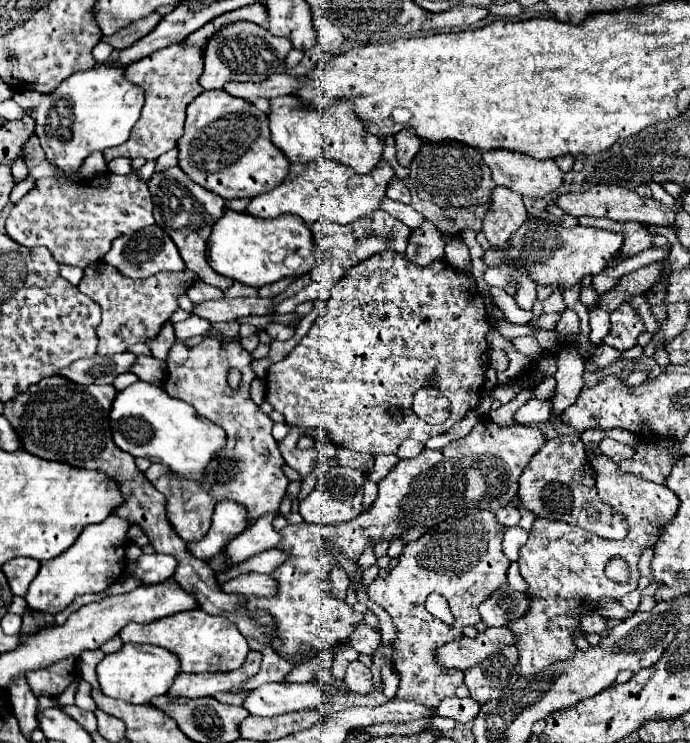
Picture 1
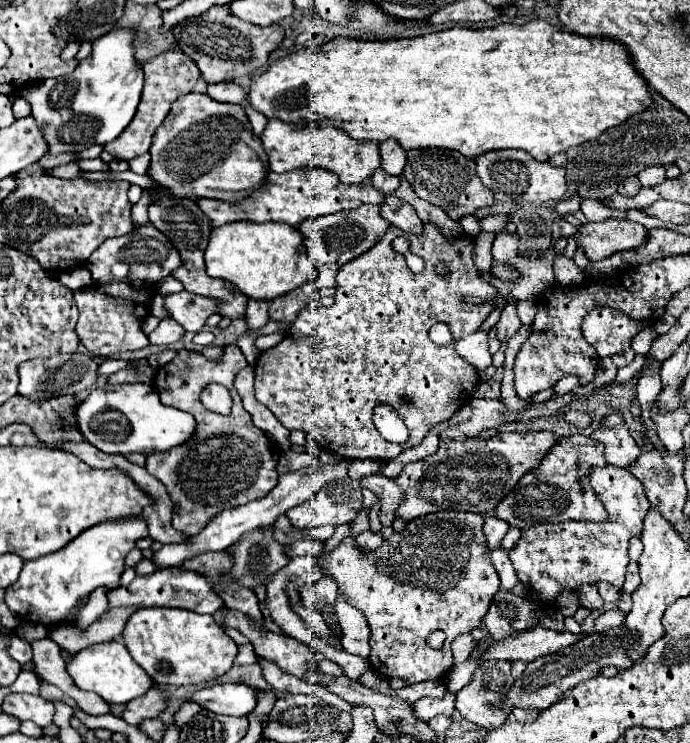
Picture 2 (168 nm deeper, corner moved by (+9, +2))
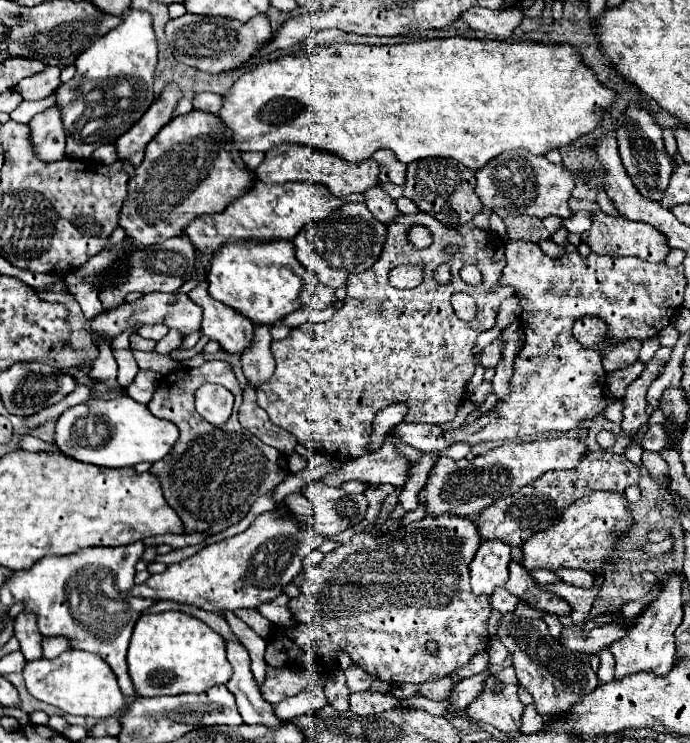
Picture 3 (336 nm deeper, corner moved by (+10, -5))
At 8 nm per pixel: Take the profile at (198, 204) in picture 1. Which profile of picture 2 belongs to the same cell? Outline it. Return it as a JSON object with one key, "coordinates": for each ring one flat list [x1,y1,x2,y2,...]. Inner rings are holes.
{"coordinates":[[157,194,157,200,149,206,149,222,163,232,173,246,177,248,177,252,181,254,183,264,171,274,175,280,179,280,187,292,193,294,203,294,209,298,219,298,221,304,221,314,229,316,229,318,239,318,245,314,245,306,247,306,247,296,243,296,241,292,237,292,237,288,233,288,233,284,225,282,225,280,217,280,217,278,209,278,205,272,205,262,203,262,203,250,207,246,209,234,211,234,211,220,209,216,205,216,199,208,199,204,195,200,189,198,177,198,177,196,167,196,167,194]]}

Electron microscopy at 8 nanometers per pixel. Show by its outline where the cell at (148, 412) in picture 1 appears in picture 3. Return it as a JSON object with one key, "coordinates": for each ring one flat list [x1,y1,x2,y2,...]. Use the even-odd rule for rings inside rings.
{"coordinates":[[132,397,116,399,90,399,82,405,70,407,58,417,52,443,66,457,100,467,132,467,142,461,156,463,164,459,178,439,174,423,156,419,146,405,136,403]]}

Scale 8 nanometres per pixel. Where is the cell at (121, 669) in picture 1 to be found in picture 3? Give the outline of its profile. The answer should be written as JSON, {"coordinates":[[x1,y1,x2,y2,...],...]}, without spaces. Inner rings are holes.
{"coordinates":[[64,651,60,657,46,661,28,661,24,669,26,689,32,697,54,705,70,715,82,715,82,717,94,717,104,719,118,715,122,707,126,705,124,695,120,695,120,687,116,683,116,675,112,669,96,655,86,651]]}

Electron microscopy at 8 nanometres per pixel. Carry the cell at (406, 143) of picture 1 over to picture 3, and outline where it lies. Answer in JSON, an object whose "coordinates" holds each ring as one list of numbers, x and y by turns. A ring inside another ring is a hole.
{"coordinates":[[380,149,380,151,376,151,376,153,372,155,372,159,380,165,380,175,378,175,378,179,380,179,382,183,402,185,402,183,406,181,406,165,400,163,400,161,392,155,392,151]]}

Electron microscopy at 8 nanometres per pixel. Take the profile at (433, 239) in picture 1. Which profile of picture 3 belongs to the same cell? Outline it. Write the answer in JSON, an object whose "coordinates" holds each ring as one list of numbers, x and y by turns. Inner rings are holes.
{"coordinates":[[380,185,368,189,368,191,364,193,364,197,366,197,368,211,370,211,378,221,382,221,382,223,388,225,396,215,400,215,396,203,392,201,392,197,390,197,386,191,382,191]]}

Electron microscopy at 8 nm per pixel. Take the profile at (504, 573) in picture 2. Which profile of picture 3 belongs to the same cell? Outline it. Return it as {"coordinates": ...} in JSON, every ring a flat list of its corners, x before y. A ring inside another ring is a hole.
{"coordinates":[[502,587,500,591,496,591,496,595,492,595,490,605,492,605,492,609,496,609,498,613,506,615,506,613,510,613,510,611,516,609,516,605,518,605,518,597,510,595,510,593]]}

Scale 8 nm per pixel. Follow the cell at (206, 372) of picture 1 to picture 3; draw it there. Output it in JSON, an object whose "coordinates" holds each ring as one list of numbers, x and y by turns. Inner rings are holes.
{"coordinates":[[206,361,202,367,196,367,196,369,180,369,180,371,174,371,166,377,162,377,158,381,158,387,156,387,156,393,154,393,154,399,148,403,148,409,152,415,160,417,160,419,166,419,166,421,172,421,178,431,180,431,180,437,178,441,174,443,172,451,168,453,168,457,156,461,152,467,150,467,150,473,156,473,156,477,160,479,160,485,162,485,162,491,164,491,164,497,166,501,170,503,170,507,178,513,178,517,182,519,184,527,186,527,186,533,194,533,194,531,206,531,206,533,220,533,224,529,228,529,230,525,238,523,240,519,246,517,248,509,252,507,252,503,260,497,260,495,266,495,268,491,272,491,278,483,282,483,286,479,286,475,290,473,288,471,288,463,284,461,284,453,280,453,278,449,262,443,258,437,254,437,250,431,242,429,240,423,238,423,238,405,242,403,242,391,240,391,240,385,234,377,234,371,232,367,226,363,226,361],[202,383,218,383,228,389,228,391,234,391,234,411,232,411,232,417,230,421,226,421,224,425,220,427,214,427,210,425,206,419,202,419,196,409,194,409,194,391,202,385]]}

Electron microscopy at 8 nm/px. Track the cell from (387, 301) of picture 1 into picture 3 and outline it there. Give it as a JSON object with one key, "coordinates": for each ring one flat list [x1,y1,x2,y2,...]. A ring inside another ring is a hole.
{"coordinates":[[428,213,416,215,400,215,396,221,388,225,388,239,384,245,384,255,364,273,350,275,346,283,346,299,344,305,334,313,334,317,326,323,306,323,296,327,286,339,272,341,272,355,276,361,276,371,272,379,256,389,258,405,268,413,270,421,292,433,302,445,330,455,336,461,356,459,366,453,366,445,372,433,372,419,376,413,392,403,404,403,408,407,408,415,404,421,424,421,424,423,446,423,456,417,458,405,464,397,464,389,468,379,474,375,474,355,476,337,482,331,488,331,496,323,496,313,500,303,514,295,512,287,500,287,498,279,504,269,504,239,492,231,478,229,474,223,466,223,458,229,450,229,442,225],[416,219,426,219,426,227,430,227,434,235,434,243,428,249,414,249,406,241,406,233],[446,245,458,245,458,255,446,255],[420,263,424,265,424,281,420,287,400,291,390,287,388,273,398,265],[448,263,452,279,446,285,440,285,434,279,434,271,438,265],[464,265,478,265,482,273,480,285,468,285,460,277,460,269],[454,293,468,293,476,301,476,317,472,321,460,321,452,309,450,297],[268,395,276,395,276,401,270,401]]}

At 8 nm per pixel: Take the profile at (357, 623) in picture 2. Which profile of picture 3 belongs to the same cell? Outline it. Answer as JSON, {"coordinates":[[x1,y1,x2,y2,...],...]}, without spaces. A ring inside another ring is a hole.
{"coordinates":[[352,665,350,669,346,669,344,675,346,675,346,687,348,687,350,693,364,691,364,689,368,689,370,683,374,681,374,679,372,679,362,667,358,667,358,665]]}

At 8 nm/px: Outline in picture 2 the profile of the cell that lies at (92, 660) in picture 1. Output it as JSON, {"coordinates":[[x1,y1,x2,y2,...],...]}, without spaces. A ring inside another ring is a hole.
{"coordinates":[[97,588,91,596,89,596,89,602,85,604,85,608,79,612,77,620,73,622,75,628,79,630,87,630,99,616,105,614,107,610,107,590,105,588]]}

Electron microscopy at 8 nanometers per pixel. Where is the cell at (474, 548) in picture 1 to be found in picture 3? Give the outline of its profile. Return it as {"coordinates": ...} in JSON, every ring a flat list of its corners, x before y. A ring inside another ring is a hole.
{"coordinates":[[446,513,426,515,380,537,354,535,350,543,326,553,318,565,308,569,300,597,288,601,298,625,274,629,272,639,266,641,266,663,270,667,292,665,323,675,337,668,340,653,348,653,366,673,388,683,428,683,452,675,490,643,486,629,492,611,490,601,472,595,468,587,468,563,476,555,476,547,480,547,476,525,466,517],[428,641,436,641,436,653,428,651]]}

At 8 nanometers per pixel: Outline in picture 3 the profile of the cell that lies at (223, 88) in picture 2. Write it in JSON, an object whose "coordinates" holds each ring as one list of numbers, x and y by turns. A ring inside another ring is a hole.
{"coordinates":[[198,93,198,95,194,95,192,105,198,111,208,111,208,113,216,115,222,107,222,97,216,93]]}

